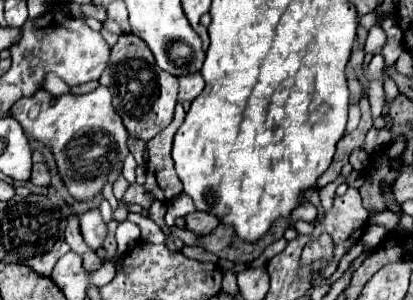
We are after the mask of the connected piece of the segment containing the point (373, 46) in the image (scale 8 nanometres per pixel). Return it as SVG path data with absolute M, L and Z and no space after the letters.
M375 24L371 30L369 30L369 38L367 38L367 46L365 46L365 54L379 54L383 50L383 46L387 44L387 36L383 32L383 28L379 24Z

